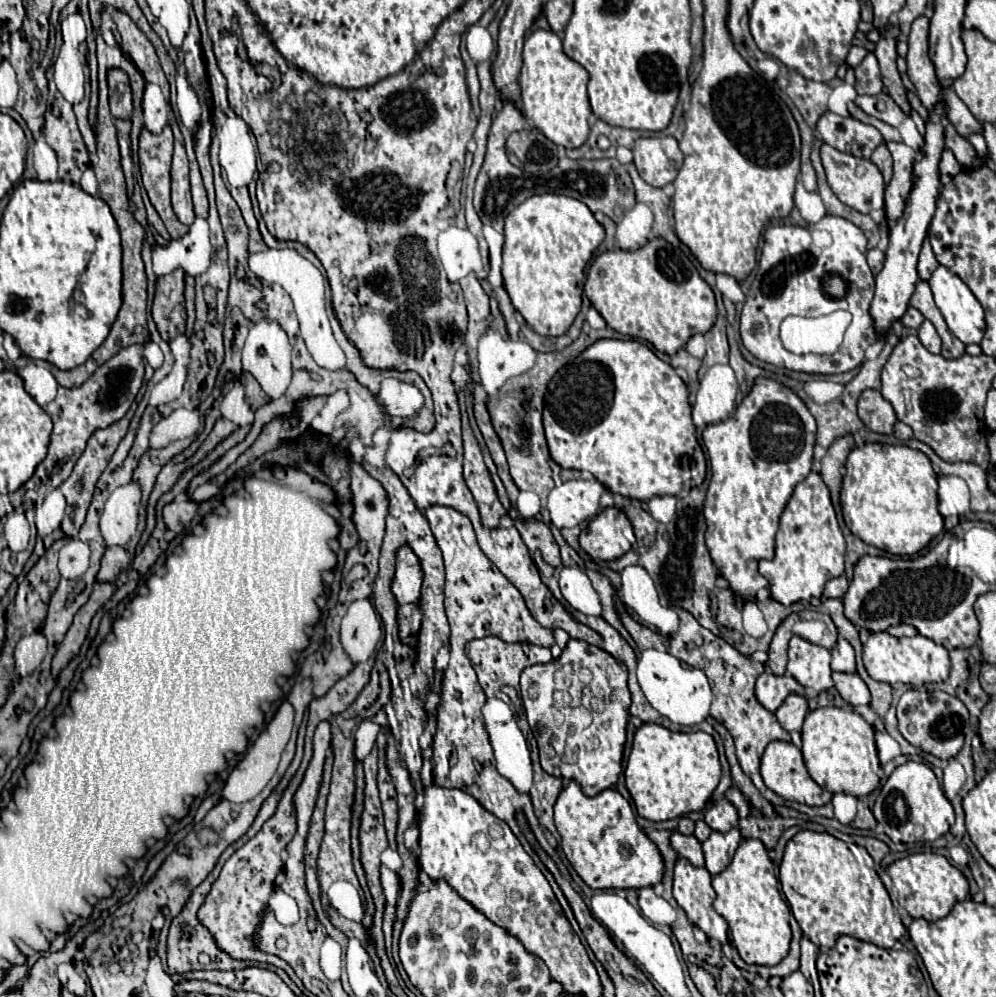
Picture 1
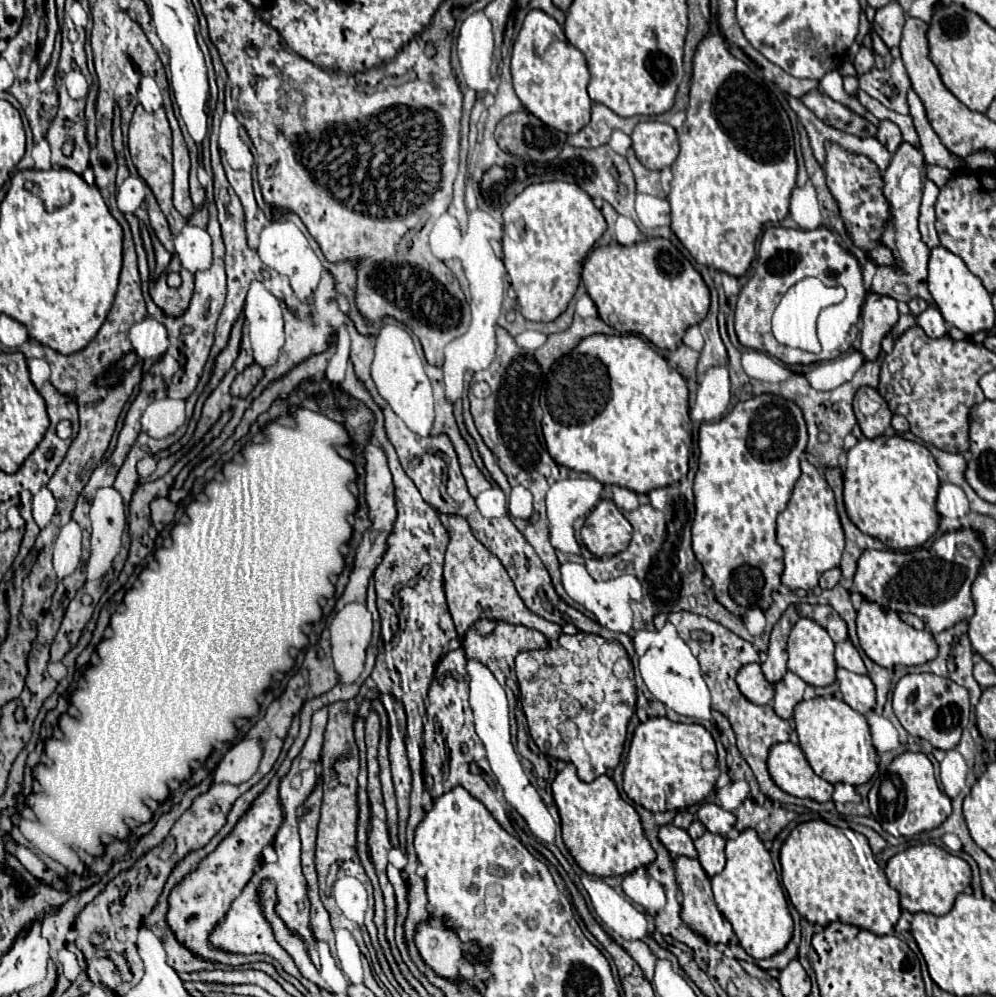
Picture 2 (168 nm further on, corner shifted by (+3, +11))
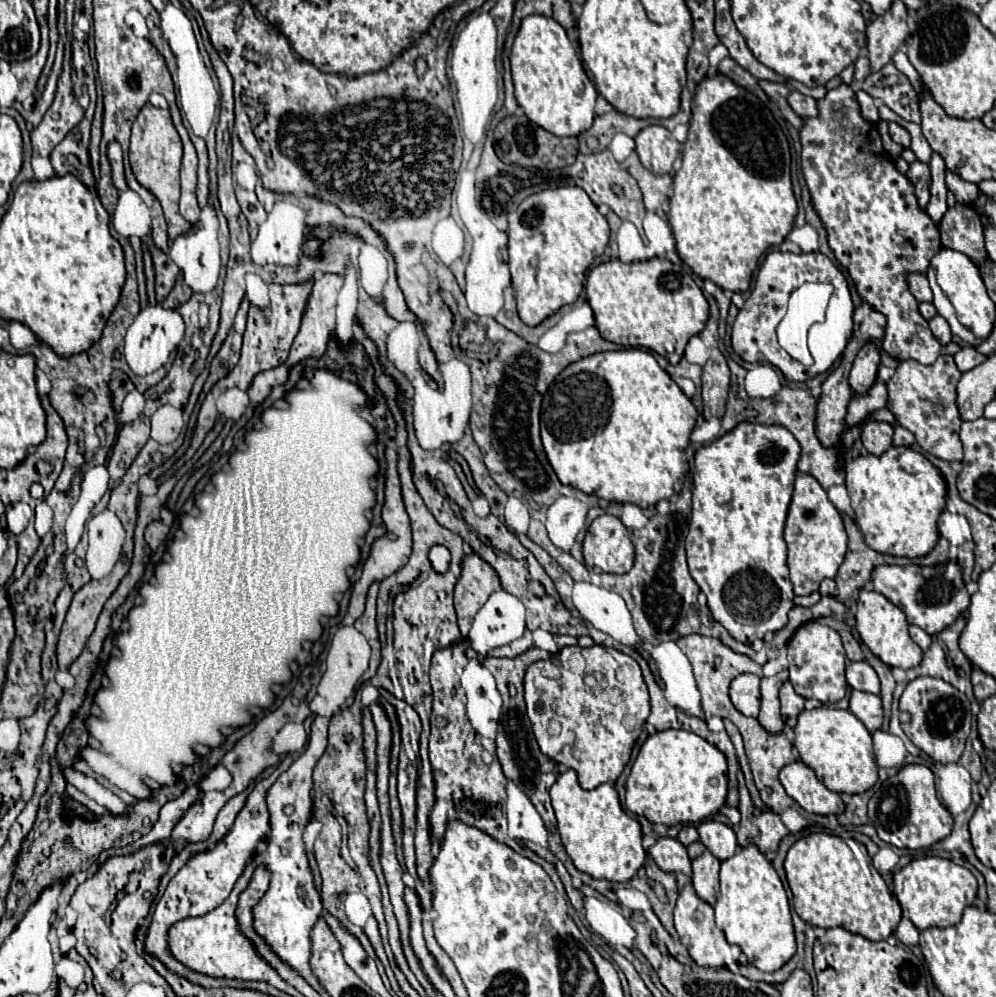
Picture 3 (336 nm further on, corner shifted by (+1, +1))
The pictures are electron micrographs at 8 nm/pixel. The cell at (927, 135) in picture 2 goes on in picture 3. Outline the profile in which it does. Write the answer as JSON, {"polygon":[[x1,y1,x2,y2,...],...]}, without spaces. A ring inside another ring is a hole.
{"polygon":[[947,172,947,188,955,194,955,200,959,204,971,204,977,196,979,196,979,188,977,184,971,184,971,182,963,182,957,174,951,174]]}

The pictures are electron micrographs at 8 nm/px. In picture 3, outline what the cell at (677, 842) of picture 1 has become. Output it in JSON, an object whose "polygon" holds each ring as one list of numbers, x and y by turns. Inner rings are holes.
{"polygon":[[657,838,657,842,647,852,661,870,691,876,691,860,685,846,677,838]]}

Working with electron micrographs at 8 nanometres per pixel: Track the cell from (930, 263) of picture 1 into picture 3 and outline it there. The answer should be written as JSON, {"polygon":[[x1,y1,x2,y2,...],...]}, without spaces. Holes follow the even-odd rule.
{"polygon":[[939,154,931,156,931,200,927,204,927,214,935,224,941,222,943,214,947,212,947,186,945,186,945,162]]}

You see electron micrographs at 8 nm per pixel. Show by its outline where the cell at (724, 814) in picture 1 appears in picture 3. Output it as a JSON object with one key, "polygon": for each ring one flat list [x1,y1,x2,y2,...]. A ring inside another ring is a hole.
{"polygon":[[705,820,697,826,697,832,699,832,699,840,705,844,705,848,721,862,731,858,737,852,735,832,727,824]]}

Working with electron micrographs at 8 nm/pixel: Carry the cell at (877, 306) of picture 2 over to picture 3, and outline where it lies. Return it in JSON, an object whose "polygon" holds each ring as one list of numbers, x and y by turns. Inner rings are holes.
{"polygon":[[865,344,859,350,853,362,853,370,849,374,851,390,855,394,863,394,863,390,869,390,875,384,877,368,879,368,879,348,875,344]]}

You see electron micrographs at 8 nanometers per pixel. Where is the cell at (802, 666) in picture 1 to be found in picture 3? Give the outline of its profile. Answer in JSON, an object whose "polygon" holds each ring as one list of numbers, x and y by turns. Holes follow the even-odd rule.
{"polygon":[[817,620,805,622,797,628,793,638,787,646,789,658,789,682,793,684,795,692,803,698,815,698,823,704,831,704,841,700,847,694,847,680,845,680,845,650,841,636,835,628,821,624]]}

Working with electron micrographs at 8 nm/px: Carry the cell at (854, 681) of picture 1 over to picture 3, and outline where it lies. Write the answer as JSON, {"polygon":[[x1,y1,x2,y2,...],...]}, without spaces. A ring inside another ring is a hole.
{"polygon":[[853,690,849,710,865,724,865,728,867,728,869,732,879,730,881,724,883,724,883,706,881,706,881,698,875,696,875,694,867,694,867,692]]}

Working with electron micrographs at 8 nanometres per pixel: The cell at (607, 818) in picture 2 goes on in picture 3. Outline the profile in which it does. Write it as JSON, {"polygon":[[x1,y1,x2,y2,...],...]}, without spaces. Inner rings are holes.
{"polygon":[[567,770,557,778,549,794,557,816,561,842,577,870,611,882,627,882,637,874,647,856,641,846,641,826,635,818,625,814,613,784,583,790,577,782,575,770]]}

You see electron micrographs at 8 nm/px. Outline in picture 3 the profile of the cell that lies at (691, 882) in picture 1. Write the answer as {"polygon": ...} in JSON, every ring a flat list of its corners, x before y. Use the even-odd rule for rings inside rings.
{"polygon":[[691,884,685,886,683,892,679,894,679,900,677,900,677,906,675,906,675,930,677,930,683,946,689,950,689,956,699,966,717,970,717,968,731,968,731,966,739,964,741,950,737,946,731,946,725,940,725,934,715,926,713,908,695,894]]}

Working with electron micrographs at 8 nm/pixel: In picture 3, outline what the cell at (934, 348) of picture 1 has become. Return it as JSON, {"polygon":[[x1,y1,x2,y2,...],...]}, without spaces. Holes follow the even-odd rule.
{"polygon":[[935,316,929,320,929,326,931,326,931,332,935,334,935,338,941,342,941,344,949,344,951,342,951,330,947,326,947,320,943,316]]}

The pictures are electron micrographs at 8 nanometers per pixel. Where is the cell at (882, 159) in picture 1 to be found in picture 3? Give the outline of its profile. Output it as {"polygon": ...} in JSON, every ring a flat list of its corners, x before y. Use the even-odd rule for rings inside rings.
{"polygon":[[889,122,889,136,893,138,893,142,897,142,897,144,901,144,905,148,909,148,909,144,911,144,909,132,903,126,895,124,895,122]]}

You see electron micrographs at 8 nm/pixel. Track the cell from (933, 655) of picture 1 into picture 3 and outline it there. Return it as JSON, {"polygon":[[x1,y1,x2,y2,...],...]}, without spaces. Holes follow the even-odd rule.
{"polygon":[[863,588,859,592,859,600,857,600,857,612,855,612,855,628,863,640,863,644,877,656,881,658,887,666,899,666,903,670,909,670,913,666,921,664,923,658,923,650,911,640,909,636,909,624,907,618,903,614,903,610,899,610,893,602,889,602,883,594]]}

